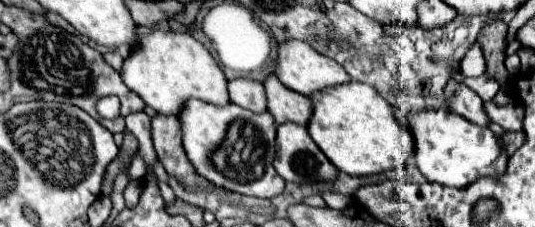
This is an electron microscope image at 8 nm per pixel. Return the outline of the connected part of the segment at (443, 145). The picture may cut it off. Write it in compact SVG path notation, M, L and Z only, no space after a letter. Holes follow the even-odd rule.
M425 109L419 113L397 113L401 125L409 127L415 141L415 165L427 177L427 181L443 183L449 187L467 187L479 177L501 175L507 165L507 153L501 147L499 139L487 129L461 119L461 115L447 113L445 109ZM493 165L493 169L489 169Z

